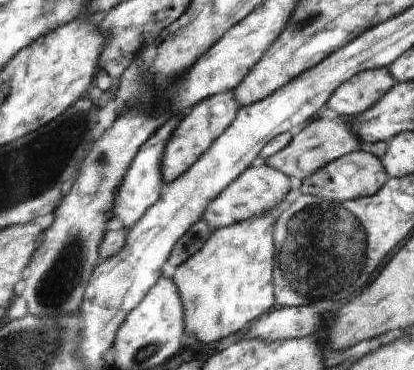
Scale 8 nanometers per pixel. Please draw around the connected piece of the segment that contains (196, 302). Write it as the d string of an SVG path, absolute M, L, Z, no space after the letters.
M295 185L286 194L284 204L270 212L215 230L198 252L175 268L172 278L182 295L187 331L196 334L197 342L218 342L274 306L274 288L270 284L270 262L274 266L272 230L282 211L299 196Z

